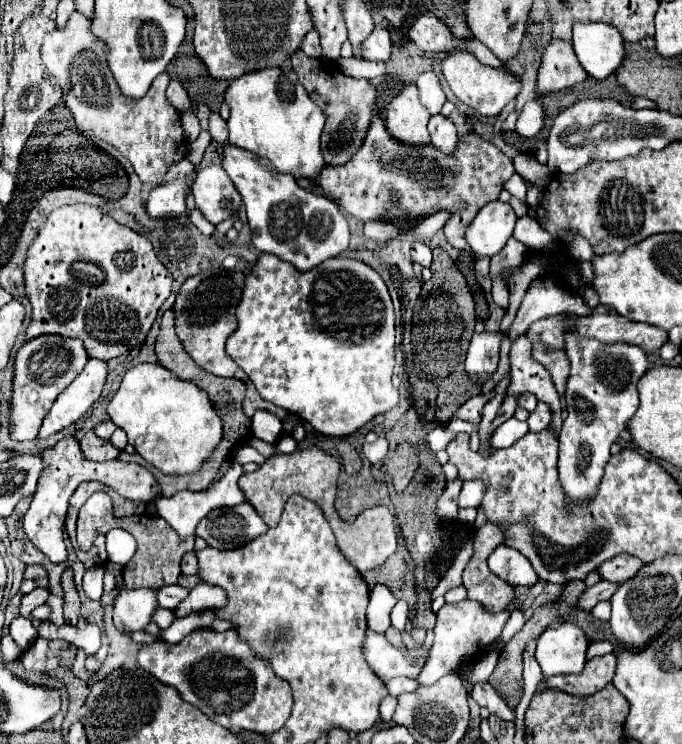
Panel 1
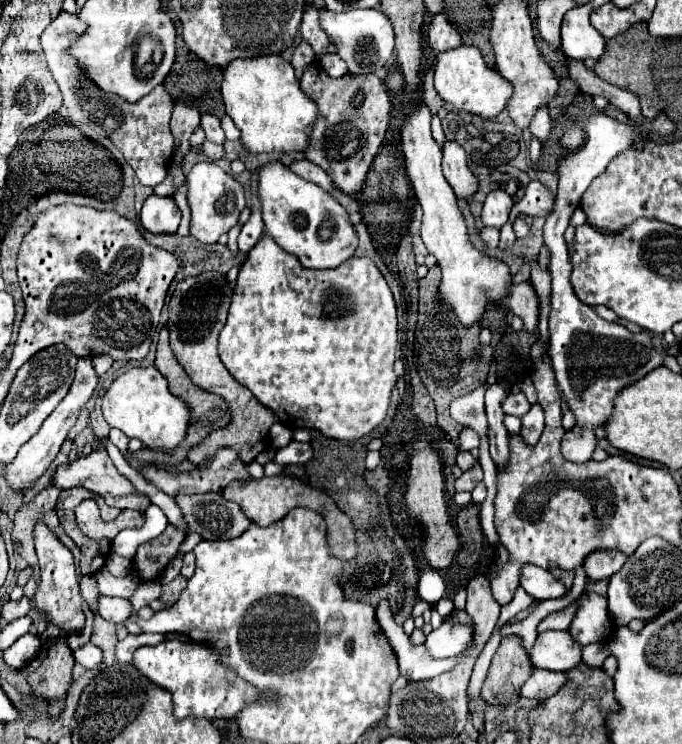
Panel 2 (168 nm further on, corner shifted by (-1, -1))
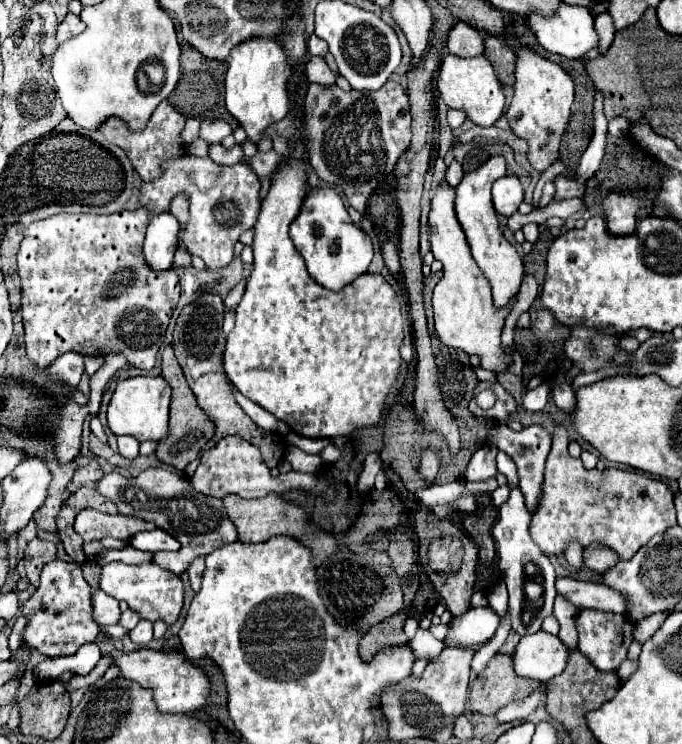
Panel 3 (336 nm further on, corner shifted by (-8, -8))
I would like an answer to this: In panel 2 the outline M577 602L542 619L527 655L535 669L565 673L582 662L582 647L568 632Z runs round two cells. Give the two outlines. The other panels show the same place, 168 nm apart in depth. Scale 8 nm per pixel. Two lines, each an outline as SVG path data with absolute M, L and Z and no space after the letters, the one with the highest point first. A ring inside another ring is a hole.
M576 601L572 605L561 609L561 611L550 613L538 623L537 634L549 630L566 631L575 615L575 608L577 608Z
M549 630L537 634L527 655L535 669L565 673L580 665L581 649L568 630Z

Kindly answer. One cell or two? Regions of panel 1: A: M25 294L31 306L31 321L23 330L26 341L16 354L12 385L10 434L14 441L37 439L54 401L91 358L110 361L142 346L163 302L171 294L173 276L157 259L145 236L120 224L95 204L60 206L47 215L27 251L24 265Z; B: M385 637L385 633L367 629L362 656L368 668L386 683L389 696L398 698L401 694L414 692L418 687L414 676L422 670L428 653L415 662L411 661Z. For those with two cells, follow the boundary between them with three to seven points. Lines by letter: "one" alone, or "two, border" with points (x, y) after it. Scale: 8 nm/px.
A: two, border (26, 340), (44, 333), (56, 333), (77, 338), (83, 344), (89, 359)
B: two, border (413, 679), (407, 676), (396, 676), (386, 683)

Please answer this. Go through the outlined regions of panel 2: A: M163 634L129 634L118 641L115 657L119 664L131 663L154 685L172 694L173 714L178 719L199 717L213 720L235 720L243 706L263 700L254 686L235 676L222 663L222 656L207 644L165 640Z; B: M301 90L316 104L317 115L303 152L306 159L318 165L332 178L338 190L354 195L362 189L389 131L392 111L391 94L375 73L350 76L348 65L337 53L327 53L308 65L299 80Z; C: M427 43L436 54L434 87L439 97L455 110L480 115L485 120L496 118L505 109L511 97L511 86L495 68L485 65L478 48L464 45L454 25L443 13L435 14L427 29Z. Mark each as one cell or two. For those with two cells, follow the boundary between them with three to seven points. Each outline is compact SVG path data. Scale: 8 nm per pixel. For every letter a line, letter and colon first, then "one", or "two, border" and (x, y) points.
A: two, border (164, 640), (155, 644), (140, 646), (132, 654), (132, 661)
B: two, border (318, 61), (335, 78), (345, 73), (347, 74)
C: two, border (463, 44), (449, 50), (436, 54)

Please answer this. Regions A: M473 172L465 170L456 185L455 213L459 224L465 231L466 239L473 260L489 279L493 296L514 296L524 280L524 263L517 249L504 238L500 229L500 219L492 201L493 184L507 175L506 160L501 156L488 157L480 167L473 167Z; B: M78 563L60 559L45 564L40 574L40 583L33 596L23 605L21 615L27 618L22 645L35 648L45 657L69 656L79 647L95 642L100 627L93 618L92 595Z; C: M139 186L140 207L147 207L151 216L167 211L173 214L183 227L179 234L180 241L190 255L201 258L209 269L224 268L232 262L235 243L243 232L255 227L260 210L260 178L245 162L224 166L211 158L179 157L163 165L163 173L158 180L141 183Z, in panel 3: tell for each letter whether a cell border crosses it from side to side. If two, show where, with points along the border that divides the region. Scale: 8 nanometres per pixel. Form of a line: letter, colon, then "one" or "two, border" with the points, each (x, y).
A: one
B: one
C: two, border (169, 210), (169, 203), (177, 194), (183, 192), (186, 195), (188, 219), (182, 226)

